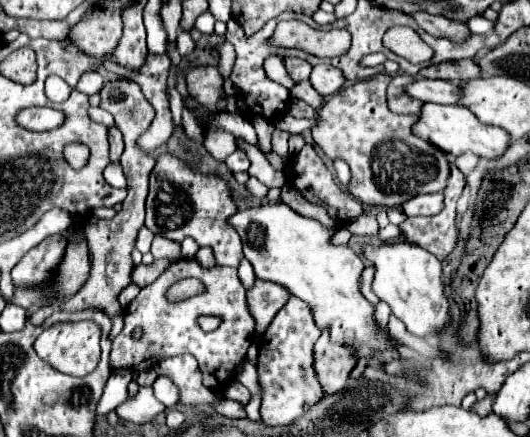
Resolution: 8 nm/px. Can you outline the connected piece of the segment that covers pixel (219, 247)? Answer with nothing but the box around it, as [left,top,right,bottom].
[145,155,243,267]

